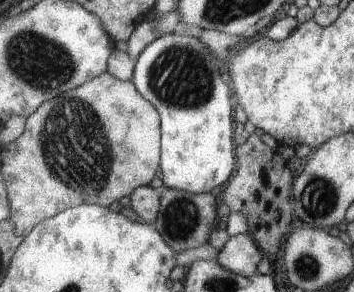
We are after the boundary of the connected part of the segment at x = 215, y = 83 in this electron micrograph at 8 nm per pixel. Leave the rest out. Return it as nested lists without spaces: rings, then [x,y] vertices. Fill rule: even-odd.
[[[174,31],[157,37],[137,57],[131,80],[144,99],[160,107],[160,114],[164,115],[164,163],[161,168],[163,185],[167,188],[193,194],[208,193],[228,181],[237,167],[232,141],[235,111],[230,103],[230,87],[226,85],[218,69],[218,58],[213,53],[199,38]]]

